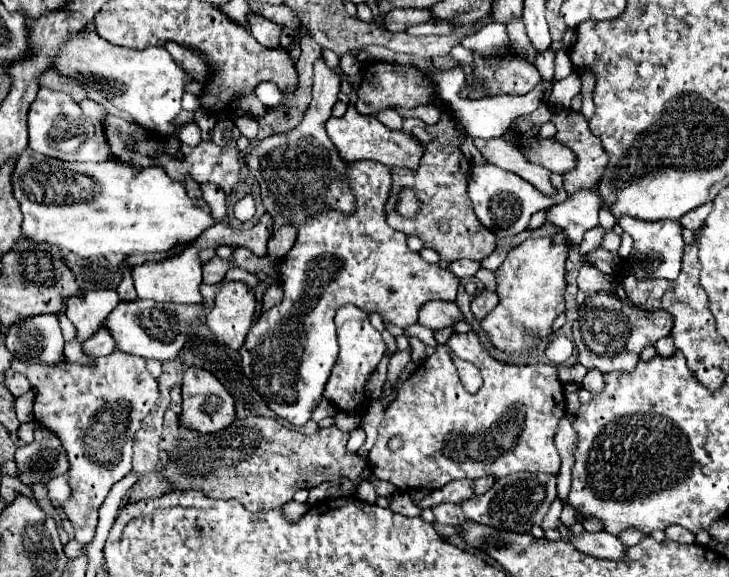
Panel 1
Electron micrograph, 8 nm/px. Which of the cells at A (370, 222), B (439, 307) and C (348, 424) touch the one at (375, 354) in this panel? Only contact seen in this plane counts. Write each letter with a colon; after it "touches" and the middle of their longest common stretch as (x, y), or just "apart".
A: touches (337, 340)
B: apart
C: touches (349, 413)

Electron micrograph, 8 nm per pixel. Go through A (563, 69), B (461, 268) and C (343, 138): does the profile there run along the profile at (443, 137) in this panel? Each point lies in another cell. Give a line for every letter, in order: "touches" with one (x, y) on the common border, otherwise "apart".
A: apart
B: touches (466, 258)
C: touches (416, 167)

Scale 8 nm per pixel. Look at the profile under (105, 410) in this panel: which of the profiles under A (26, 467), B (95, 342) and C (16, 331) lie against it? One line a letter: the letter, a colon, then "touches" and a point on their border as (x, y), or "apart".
A: touches (61, 443)
B: touches (103, 355)
C: touches (38, 363)

